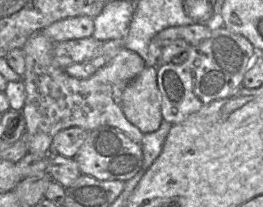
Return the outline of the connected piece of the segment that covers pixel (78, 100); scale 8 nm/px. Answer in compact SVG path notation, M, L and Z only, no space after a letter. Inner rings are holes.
M41 31L34 32L22 47L25 59L22 81L26 91L22 112L26 122L28 153L48 155L52 152L53 137L69 127L80 127L88 132L101 126L114 127L132 141L142 144L143 133L127 120L121 102L126 86L145 68L144 60L137 53L122 48L91 77L77 79L58 66L53 59L52 49L53 42Z

